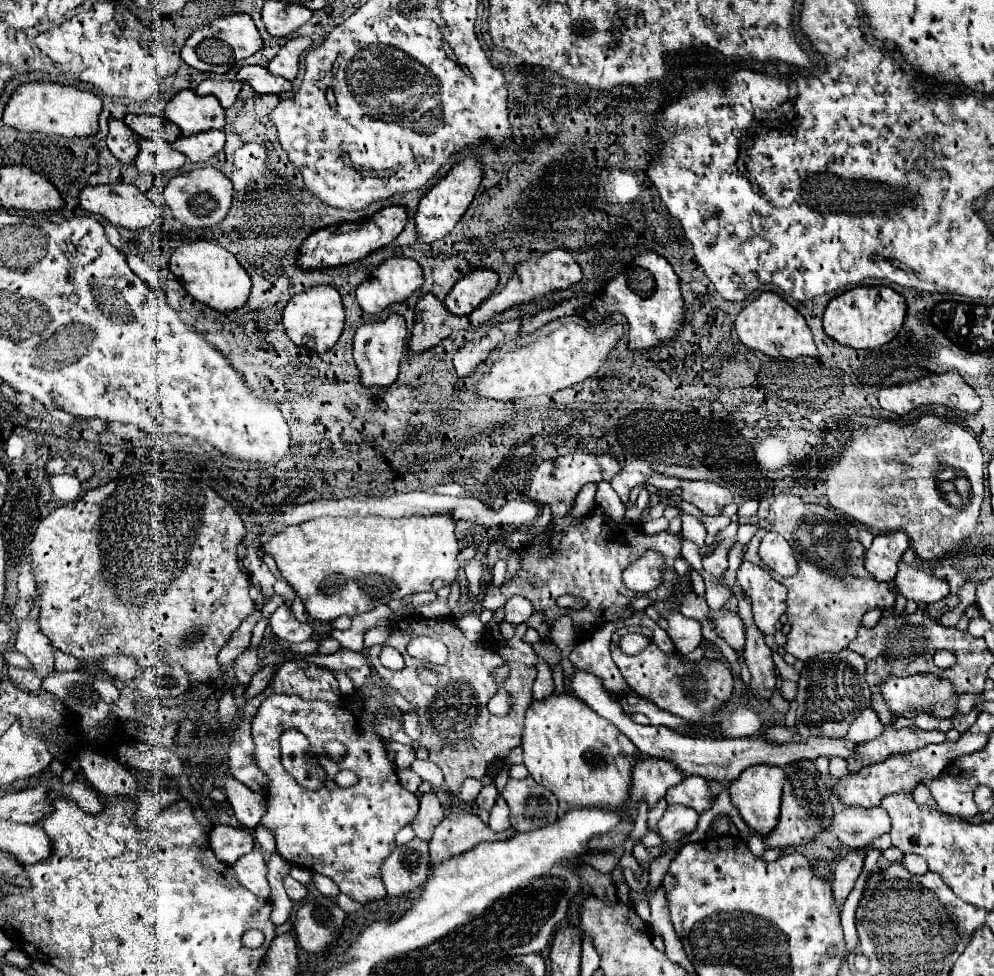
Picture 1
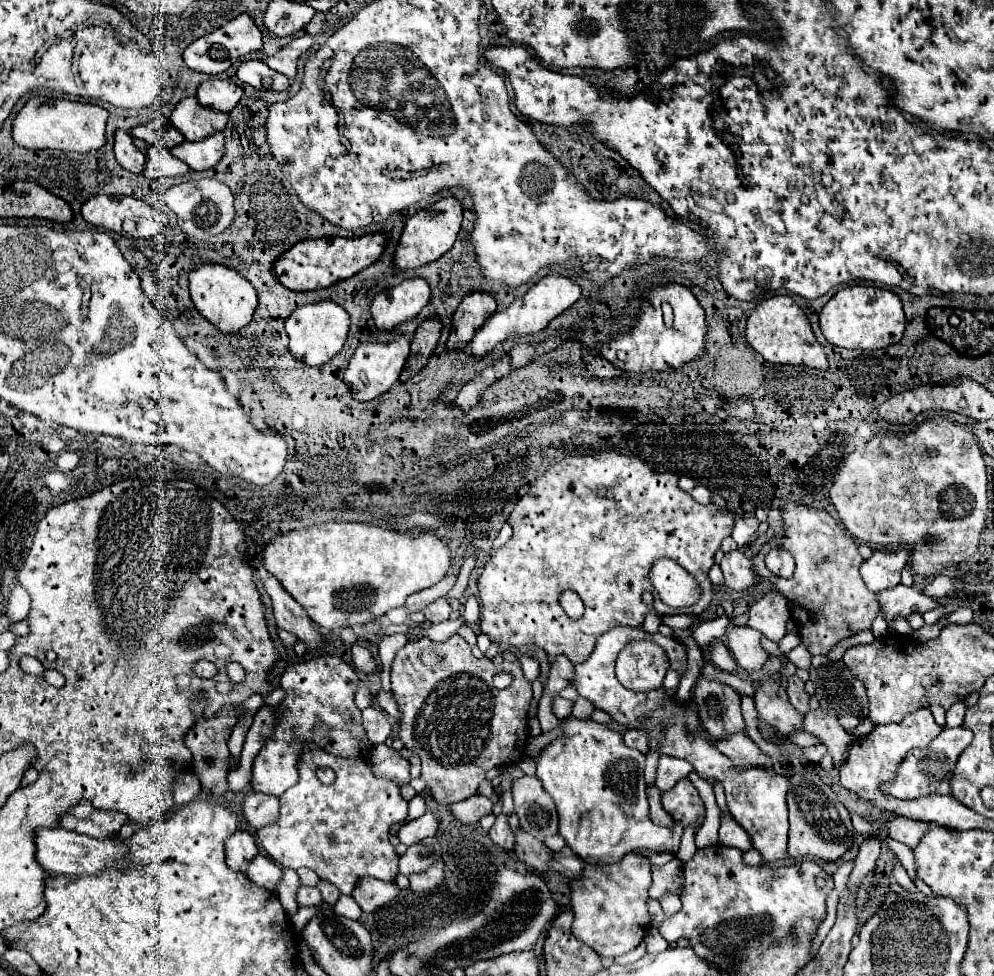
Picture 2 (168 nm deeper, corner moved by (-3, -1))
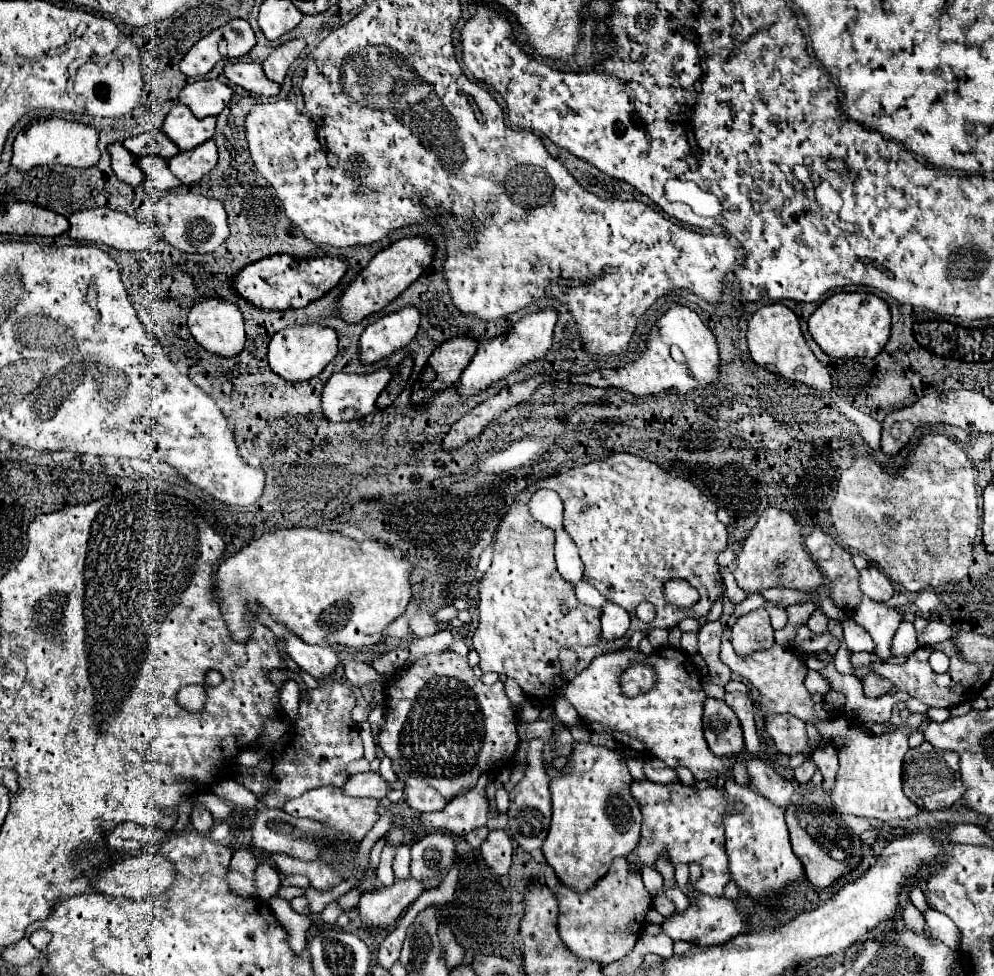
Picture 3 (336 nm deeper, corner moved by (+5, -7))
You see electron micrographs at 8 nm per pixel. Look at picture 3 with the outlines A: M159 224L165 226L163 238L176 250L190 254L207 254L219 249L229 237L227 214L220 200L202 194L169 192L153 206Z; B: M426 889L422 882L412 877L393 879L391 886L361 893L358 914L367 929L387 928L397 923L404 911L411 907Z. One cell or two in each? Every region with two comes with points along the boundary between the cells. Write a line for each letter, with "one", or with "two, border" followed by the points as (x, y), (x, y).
A: one
B: one

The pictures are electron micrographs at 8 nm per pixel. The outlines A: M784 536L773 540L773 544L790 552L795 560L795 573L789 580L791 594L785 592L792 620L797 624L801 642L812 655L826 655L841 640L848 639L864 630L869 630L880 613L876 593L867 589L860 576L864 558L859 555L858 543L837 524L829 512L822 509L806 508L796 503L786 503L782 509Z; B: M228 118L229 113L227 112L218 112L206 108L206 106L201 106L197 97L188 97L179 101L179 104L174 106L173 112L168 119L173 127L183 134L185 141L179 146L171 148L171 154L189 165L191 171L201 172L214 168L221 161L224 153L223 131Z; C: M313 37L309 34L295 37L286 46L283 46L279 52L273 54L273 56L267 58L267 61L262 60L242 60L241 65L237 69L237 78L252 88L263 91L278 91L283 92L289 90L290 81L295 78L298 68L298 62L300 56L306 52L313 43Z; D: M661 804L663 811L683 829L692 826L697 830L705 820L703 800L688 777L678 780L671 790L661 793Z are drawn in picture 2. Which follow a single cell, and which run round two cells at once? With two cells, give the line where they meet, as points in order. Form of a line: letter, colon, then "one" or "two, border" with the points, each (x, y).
A: one
B: two, border (222, 132), (216, 131), (197, 141), (185, 140)
C: two, border (265, 63), (272, 69), (284, 74), (290, 80)
D: one

